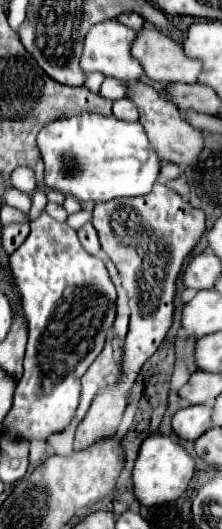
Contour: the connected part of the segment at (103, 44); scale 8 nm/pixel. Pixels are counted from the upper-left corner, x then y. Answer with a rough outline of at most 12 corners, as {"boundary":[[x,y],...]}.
{"boundary":[[101,21],[85,37],[81,69],[137,81],[137,31]]}

